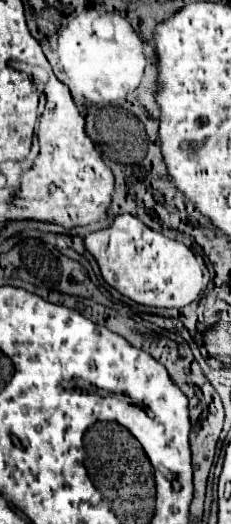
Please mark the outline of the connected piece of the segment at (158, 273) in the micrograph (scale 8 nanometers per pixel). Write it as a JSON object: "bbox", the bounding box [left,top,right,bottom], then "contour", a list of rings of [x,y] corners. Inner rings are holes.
{"bbox":[84,215,204,309],"contour":[[[118,215],[112,227],[86,235],[84,245],[94,255],[104,281],[134,303],[160,309],[180,309],[194,303],[204,289],[204,271],[192,249],[152,231],[134,215]]]}

